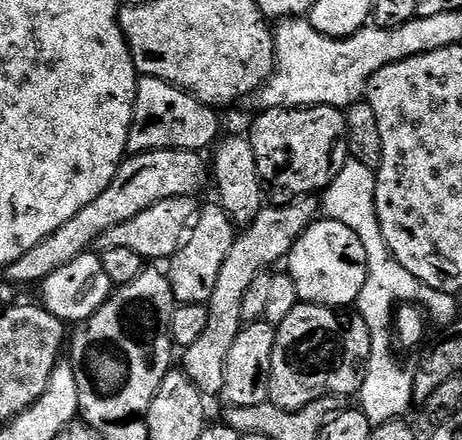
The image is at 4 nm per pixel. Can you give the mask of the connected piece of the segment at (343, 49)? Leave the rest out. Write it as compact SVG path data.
M284 19L274 29L272 43L276 52L276 60L272 74L267 81L256 90L254 102L256 109L302 109L310 105L329 105L344 111L349 105L357 104L366 89L368 78L374 76L382 67L391 65L393 61L405 61L410 55L428 53L434 48L432 28L438 25L437 19L417 19L397 29L378 29L365 27L349 37L327 37L318 31L307 19Z

